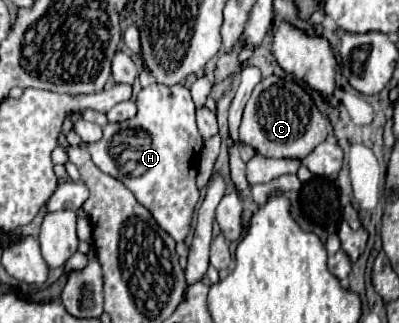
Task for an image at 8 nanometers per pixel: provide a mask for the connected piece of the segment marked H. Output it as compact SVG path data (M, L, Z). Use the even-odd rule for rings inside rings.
M151 85L137 95L137 115L121 123L107 123L97 143L85 143L93 163L107 175L119 179L147 207L161 229L175 241L185 241L199 189L195 185L197 159L203 147L195 123L195 105L185 85Z

